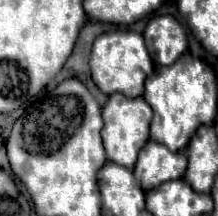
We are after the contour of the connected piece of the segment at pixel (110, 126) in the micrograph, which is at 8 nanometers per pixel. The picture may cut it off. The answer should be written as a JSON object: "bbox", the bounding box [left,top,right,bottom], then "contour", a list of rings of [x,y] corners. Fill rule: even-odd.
{"bbox":[102,93,152,169],"contour":[[[114,93],[108,97],[104,109],[102,109],[102,119],[104,119],[104,129],[102,129],[102,139],[104,139],[104,149],[106,157],[112,163],[120,163],[122,167],[132,169],[138,157],[138,151],[142,145],[148,141],[148,127],[152,121],[152,107],[142,97],[128,99],[122,93]]]}

